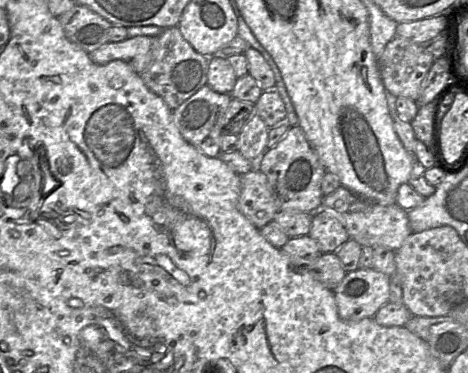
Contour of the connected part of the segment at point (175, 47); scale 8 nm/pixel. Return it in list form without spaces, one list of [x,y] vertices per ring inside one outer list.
[[[177,26],[171,27],[151,37],[150,62],[139,76],[151,92],[161,97],[171,110],[175,110],[206,85],[208,61],[183,38]]]

